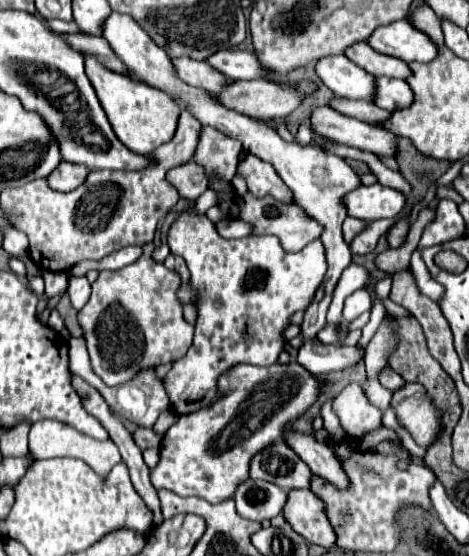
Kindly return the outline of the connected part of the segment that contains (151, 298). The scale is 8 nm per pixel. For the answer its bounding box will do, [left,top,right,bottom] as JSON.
[78,243,194,385]

